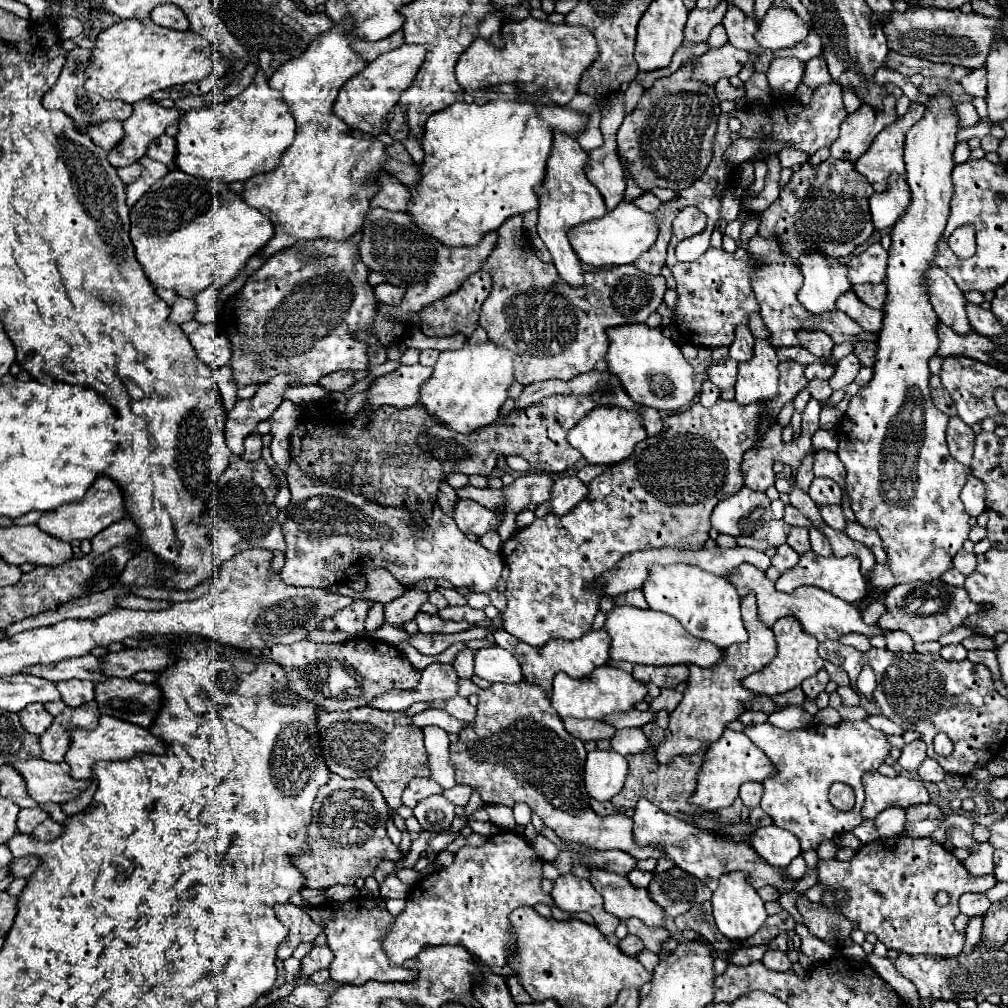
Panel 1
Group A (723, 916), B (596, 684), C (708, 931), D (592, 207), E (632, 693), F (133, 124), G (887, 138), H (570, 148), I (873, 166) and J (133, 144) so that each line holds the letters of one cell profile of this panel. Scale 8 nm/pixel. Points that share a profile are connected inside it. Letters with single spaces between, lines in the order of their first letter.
A
B E
C
D H
F J
G I

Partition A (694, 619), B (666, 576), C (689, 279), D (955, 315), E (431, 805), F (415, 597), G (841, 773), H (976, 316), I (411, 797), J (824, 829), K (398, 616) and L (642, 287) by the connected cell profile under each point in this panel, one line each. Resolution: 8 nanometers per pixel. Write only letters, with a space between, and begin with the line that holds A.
A B
C
D
E
F K
G J
H
I
L

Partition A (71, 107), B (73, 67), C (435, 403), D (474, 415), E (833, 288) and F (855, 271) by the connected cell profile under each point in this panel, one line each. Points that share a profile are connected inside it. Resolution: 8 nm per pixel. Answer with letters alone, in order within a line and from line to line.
A B
C D
E
F

